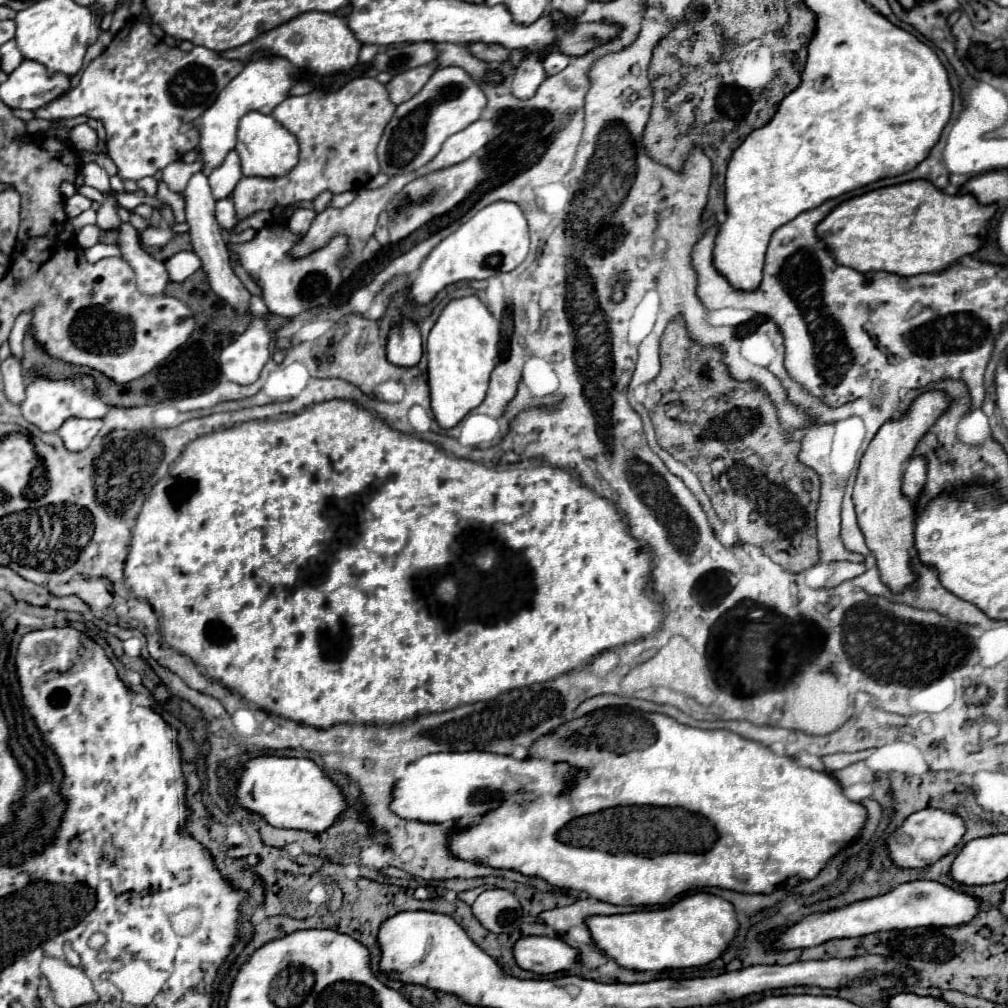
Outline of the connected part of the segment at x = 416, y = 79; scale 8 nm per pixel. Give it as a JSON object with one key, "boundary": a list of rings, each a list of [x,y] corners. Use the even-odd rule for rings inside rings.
{"boundary":[[[425,64],[425,66],[417,66],[411,70],[405,70],[401,74],[395,74],[391,78],[391,82],[385,84],[387,92],[389,92],[389,100],[393,104],[403,104],[405,100],[413,98],[417,92],[421,92],[421,88],[427,84],[429,76],[433,76],[435,66],[433,64]]]}

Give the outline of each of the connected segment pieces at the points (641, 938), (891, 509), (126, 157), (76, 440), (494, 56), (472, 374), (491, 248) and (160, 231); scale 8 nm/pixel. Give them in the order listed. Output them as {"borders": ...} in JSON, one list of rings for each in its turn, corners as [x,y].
{"borders":[[[[707,892],[685,894],[677,902],[659,910],[641,910],[641,912],[617,914],[617,916],[591,916],[585,918],[585,924],[591,932],[593,944],[599,950],[603,950],[611,960],[615,960],[619,966],[629,970],[669,970],[669,968],[703,966],[715,960],[725,950],[727,942],[733,940],[737,930],[733,906],[727,900],[721,900],[719,896],[711,896]]],[[[941,392],[921,394],[909,408],[909,412],[897,420],[889,420],[879,428],[869,448],[865,450],[853,490],[853,502],[859,518],[859,528],[865,536],[867,548],[877,560],[877,570],[881,580],[889,586],[893,594],[901,594],[917,582],[917,572],[913,570],[913,512],[915,506],[901,496],[901,476],[907,460],[913,454],[915,444],[937,420],[937,416],[947,408],[947,398]]],[[[131,20],[115,34],[107,50],[87,64],[79,84],[45,108],[35,110],[35,118],[57,122],[85,114],[101,120],[107,130],[107,154],[117,164],[119,178],[139,180],[193,150],[197,132],[181,134],[181,124],[205,112],[241,68],[245,68],[241,60],[225,60],[203,46],[195,46],[191,52],[169,48],[149,32],[147,24]]],[[[71,418],[59,428],[59,436],[69,452],[81,452],[85,450],[91,440],[101,430],[101,420],[83,420],[83,418]]],[[[473,42],[473,44],[467,44],[469,46],[469,52],[473,52],[473,56],[477,56],[479,60],[485,60],[485,62],[507,62],[509,58],[509,50],[499,46],[499,44],[483,44],[483,42]]],[[[477,296],[453,300],[441,312],[437,324],[427,338],[427,378],[431,392],[431,408],[439,428],[457,426],[473,408],[477,408],[487,392],[489,374],[499,356],[499,324]]],[[[493,202],[479,210],[471,220],[461,224],[453,234],[441,240],[423,260],[417,276],[409,284],[407,298],[415,306],[429,304],[447,284],[461,280],[487,280],[499,272],[517,268],[529,252],[527,220],[513,202]]],[[[167,226],[145,228],[139,232],[139,240],[143,246],[165,246],[173,236],[175,236],[175,232],[171,232],[171,228],[167,228]]]]}

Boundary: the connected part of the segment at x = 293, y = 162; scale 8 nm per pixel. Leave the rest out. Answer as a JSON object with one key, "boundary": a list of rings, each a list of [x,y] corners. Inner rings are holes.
{"boundary":[[[249,112],[239,120],[235,150],[241,158],[243,176],[281,178],[289,174],[299,162],[297,136],[293,136],[285,126],[281,126],[271,114],[261,114],[261,112]]]}

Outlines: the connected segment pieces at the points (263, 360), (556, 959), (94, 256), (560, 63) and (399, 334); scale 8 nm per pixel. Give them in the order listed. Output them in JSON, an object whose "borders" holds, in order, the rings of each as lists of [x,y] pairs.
{"borders":[[[[253,294],[251,312],[253,320],[247,332],[243,332],[221,352],[221,376],[243,386],[253,384],[271,358],[271,336],[267,332],[267,320],[271,318],[271,312],[265,306],[263,298]]],[[[521,936],[513,946],[513,958],[519,968],[535,974],[553,974],[567,970],[577,962],[577,950],[561,938]]],[[[97,243],[93,247],[85,250],[86,260],[91,263],[95,263],[102,258],[113,256],[121,256],[121,253],[116,245]]],[[[551,50],[549,52],[549,56],[543,60],[543,67],[546,72],[546,76],[553,76],[553,74],[557,74],[557,72],[561,72],[567,64],[569,64],[569,56],[565,56],[565,54],[561,54],[561,52],[557,52],[557,50]]],[[[403,322],[399,328],[393,328],[387,342],[387,360],[401,366],[413,368],[423,356],[419,328],[411,322]]]]}

